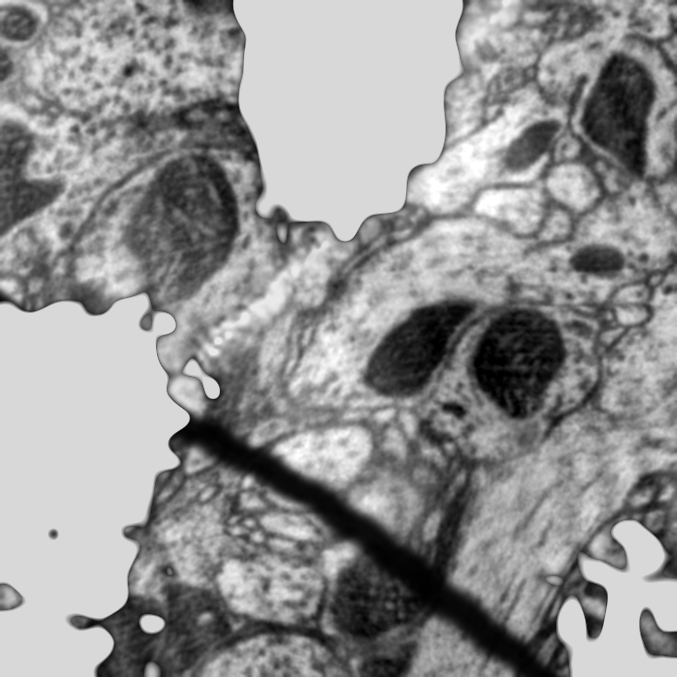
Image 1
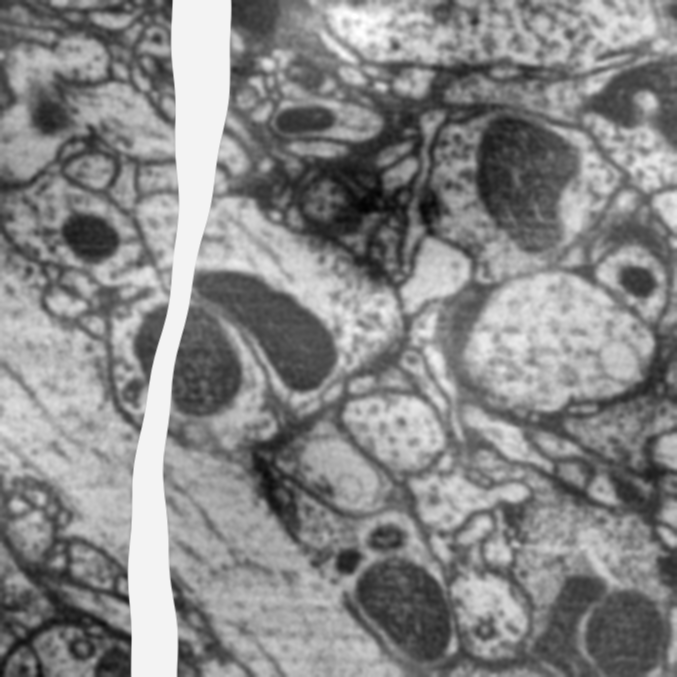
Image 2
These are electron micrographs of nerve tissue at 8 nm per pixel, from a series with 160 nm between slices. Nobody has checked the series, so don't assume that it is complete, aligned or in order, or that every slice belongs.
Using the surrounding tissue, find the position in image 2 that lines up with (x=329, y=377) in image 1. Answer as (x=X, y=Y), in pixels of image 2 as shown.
(x=369, y=347)

